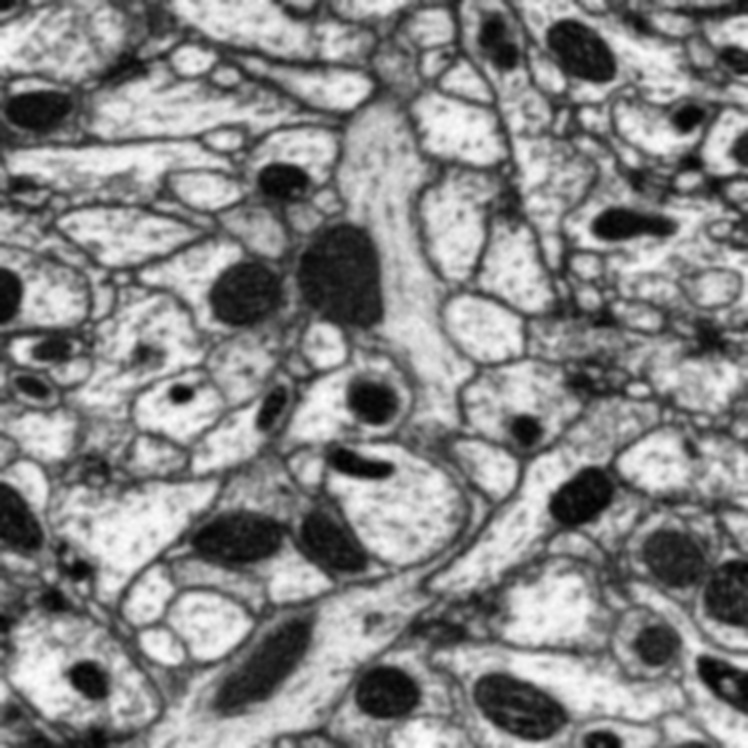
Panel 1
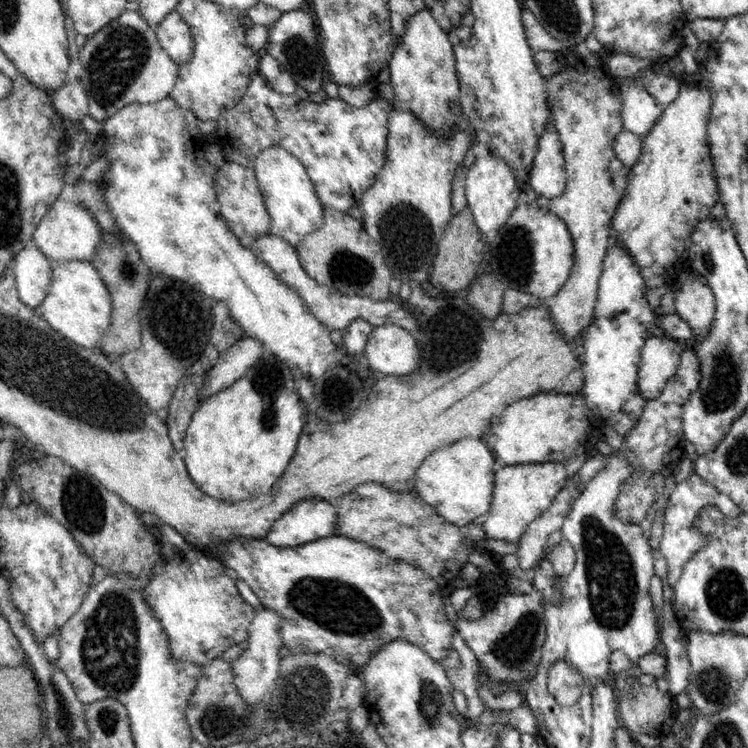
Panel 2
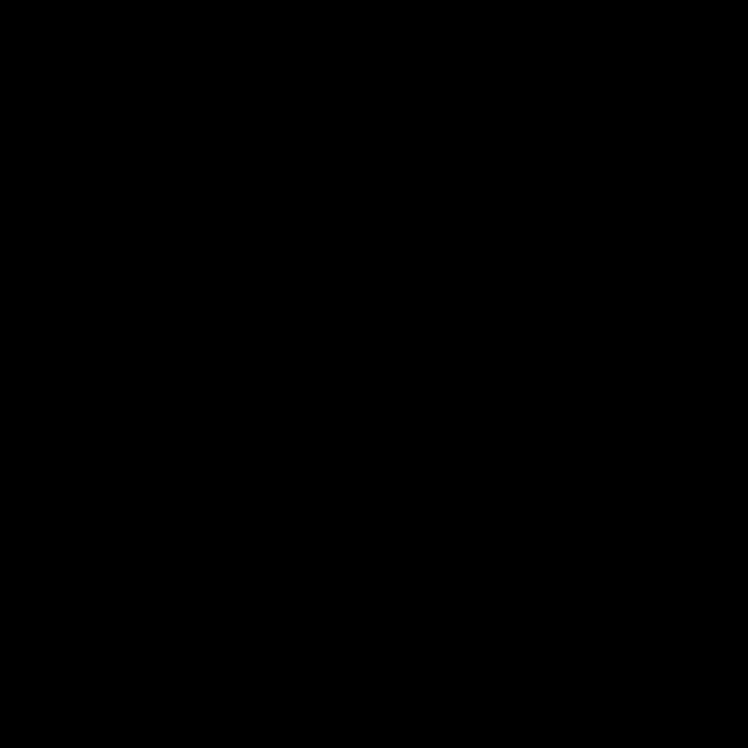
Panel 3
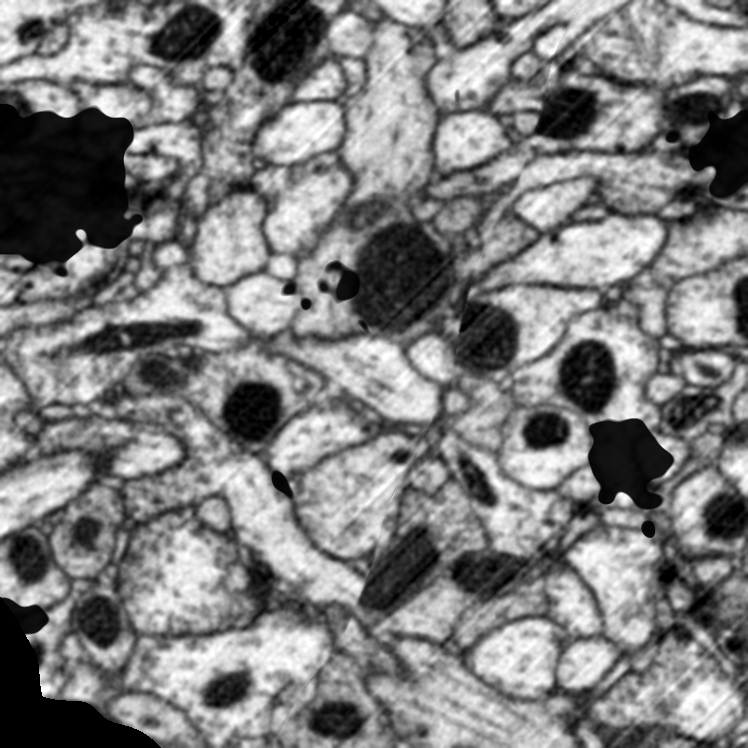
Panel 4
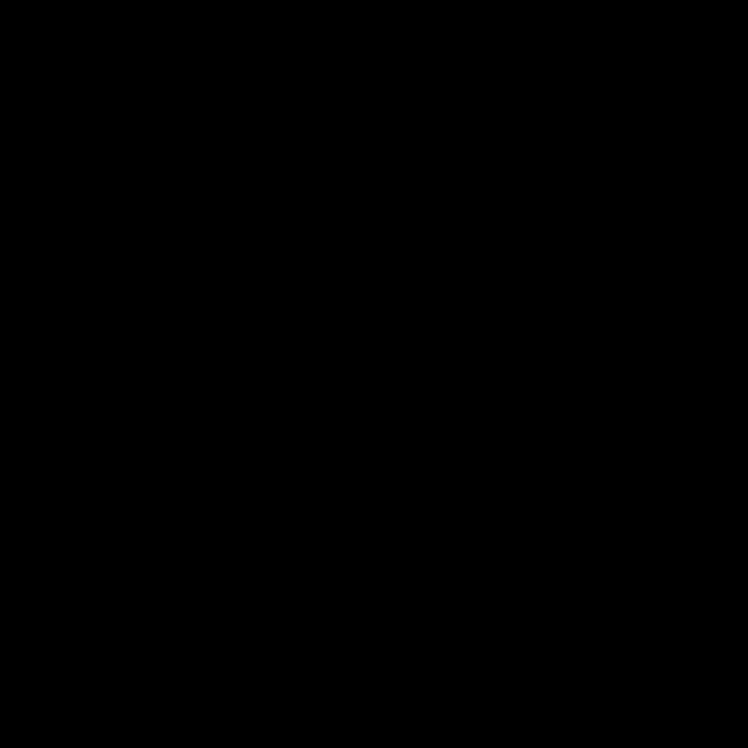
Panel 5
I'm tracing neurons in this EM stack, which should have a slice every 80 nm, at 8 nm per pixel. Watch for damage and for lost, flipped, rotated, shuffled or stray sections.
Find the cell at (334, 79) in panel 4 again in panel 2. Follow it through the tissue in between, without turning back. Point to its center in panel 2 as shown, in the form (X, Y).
(660, 357)

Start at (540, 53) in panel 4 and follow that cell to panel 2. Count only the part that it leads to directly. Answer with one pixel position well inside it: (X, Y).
(640, 112)

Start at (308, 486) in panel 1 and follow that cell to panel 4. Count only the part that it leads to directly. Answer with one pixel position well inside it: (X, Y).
(426, 479)

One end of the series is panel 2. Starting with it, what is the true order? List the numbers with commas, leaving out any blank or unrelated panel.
2, 1, 4

